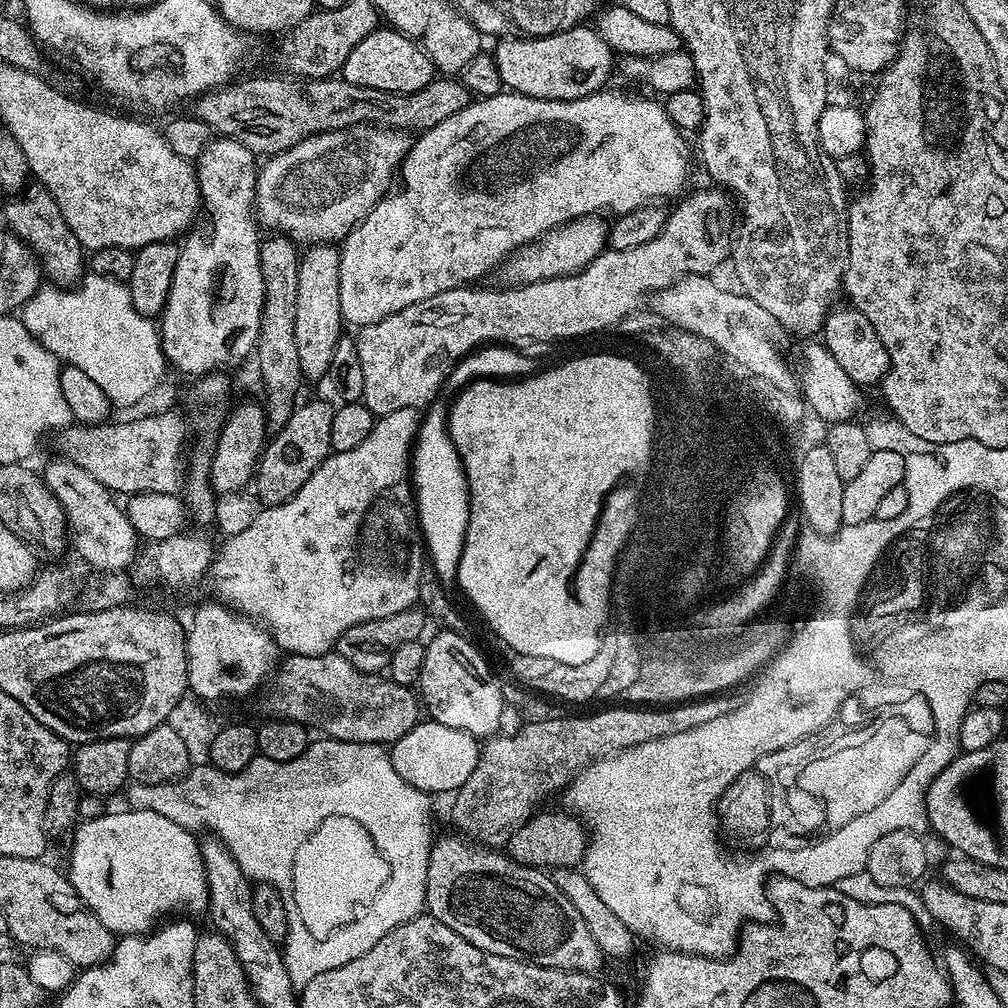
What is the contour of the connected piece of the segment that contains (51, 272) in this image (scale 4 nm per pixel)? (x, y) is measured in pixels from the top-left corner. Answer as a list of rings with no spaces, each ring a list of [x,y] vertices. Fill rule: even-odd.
[[[32,182],[27,185],[25,191],[19,196],[9,199],[4,208],[4,220],[12,235],[17,236],[32,252],[38,261],[43,275],[48,276],[53,285],[67,290],[81,279],[86,268],[86,250],[74,238],[74,230],[66,226],[62,218],[62,212],[58,210],[58,204],[54,202],[52,195],[39,184]]]

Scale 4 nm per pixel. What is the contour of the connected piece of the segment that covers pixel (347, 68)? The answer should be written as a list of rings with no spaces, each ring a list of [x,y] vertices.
[[[377,27],[346,58],[342,78],[354,86],[366,86],[383,92],[417,92],[434,79],[434,69],[424,49],[411,35],[403,36],[392,28]]]

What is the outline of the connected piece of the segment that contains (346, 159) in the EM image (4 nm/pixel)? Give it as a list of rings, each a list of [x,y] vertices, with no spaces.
[[[368,122],[353,124],[350,128],[338,128],[333,132],[320,132],[317,136],[307,136],[285,152],[269,155],[265,159],[268,161],[259,165],[256,173],[255,219],[265,229],[272,228],[268,230],[288,236],[300,246],[343,241],[356,225],[364,221],[368,211],[389,195],[393,187],[392,179],[397,179],[398,169],[404,163],[409,147],[410,136],[407,131],[373,126]]]

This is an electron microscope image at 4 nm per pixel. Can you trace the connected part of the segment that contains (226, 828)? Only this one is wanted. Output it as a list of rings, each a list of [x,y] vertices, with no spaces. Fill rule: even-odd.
[[[316,738],[308,745],[308,749],[298,758],[294,758],[290,762],[274,762],[270,758],[257,755],[256,759],[250,762],[250,766],[246,766],[246,770],[241,772],[223,772],[218,770],[209,763],[206,765],[198,765],[189,767],[188,771],[180,777],[179,780],[167,780],[164,784],[138,784],[133,783],[127,789],[129,805],[132,808],[141,808],[142,810],[154,810],[154,814],[162,814],[166,818],[170,818],[170,822],[178,822],[178,826],[189,830],[197,830],[196,828],[209,828],[211,835],[224,844],[225,849],[233,856],[235,862],[241,867],[244,875],[256,884],[269,884],[271,888],[275,888],[279,892],[282,902],[286,906],[286,914],[288,915],[288,939],[282,945],[284,954],[284,965],[290,974],[290,982],[293,986],[303,986],[306,982],[310,982],[310,978],[315,978],[317,974],[322,974],[325,970],[334,970],[337,966],[346,966],[346,962],[354,962],[354,958],[362,958],[362,954],[366,954],[366,950],[370,950],[370,946],[382,942],[382,938],[386,938],[386,934],[390,934],[390,930],[394,930],[398,926],[402,926],[406,922],[410,922],[415,916],[421,915],[425,911],[424,895],[426,894],[426,870],[428,869],[428,855],[434,843],[434,835],[432,836],[432,804],[429,793],[418,790],[414,786],[410,786],[399,776],[392,765],[392,757],[387,747],[379,744],[359,744],[358,742],[346,742],[345,740],[334,740],[331,738]]]

